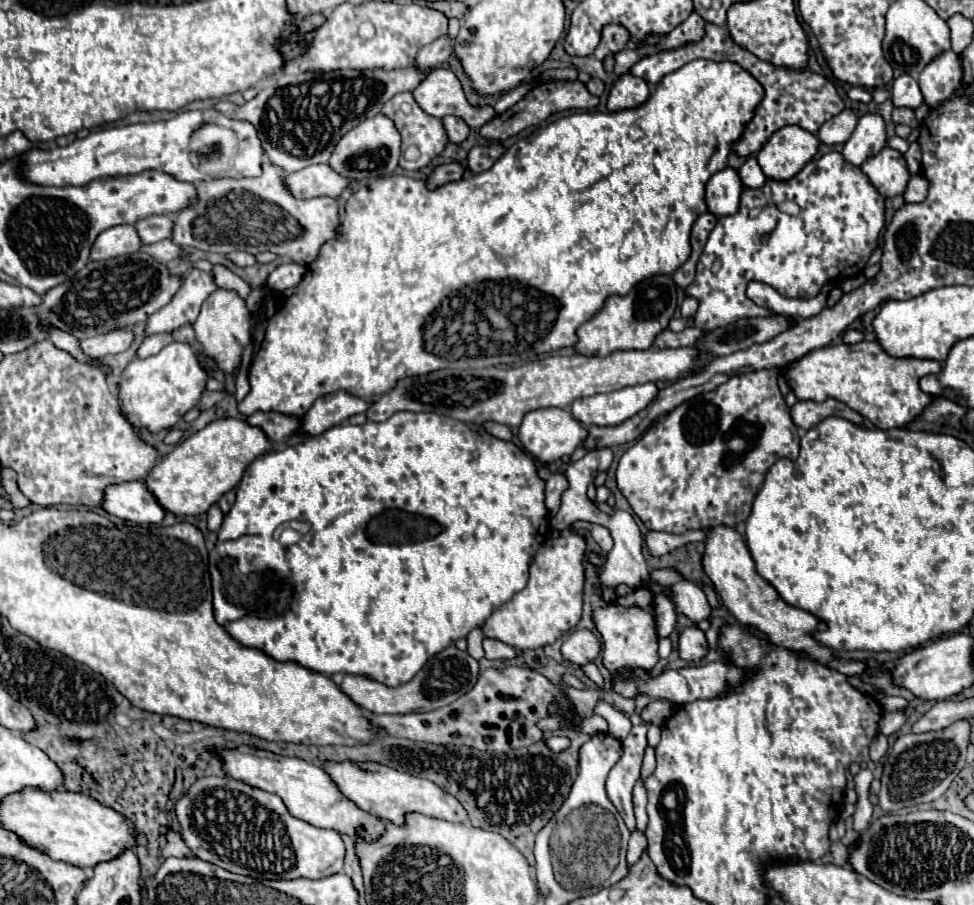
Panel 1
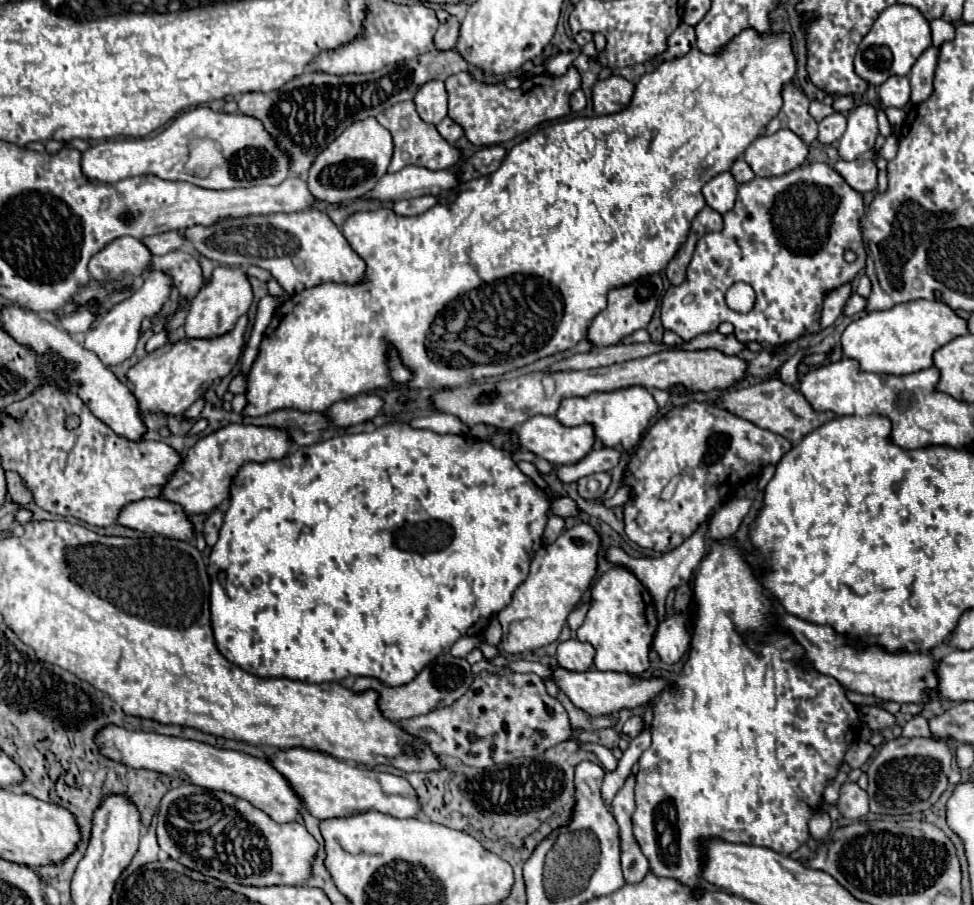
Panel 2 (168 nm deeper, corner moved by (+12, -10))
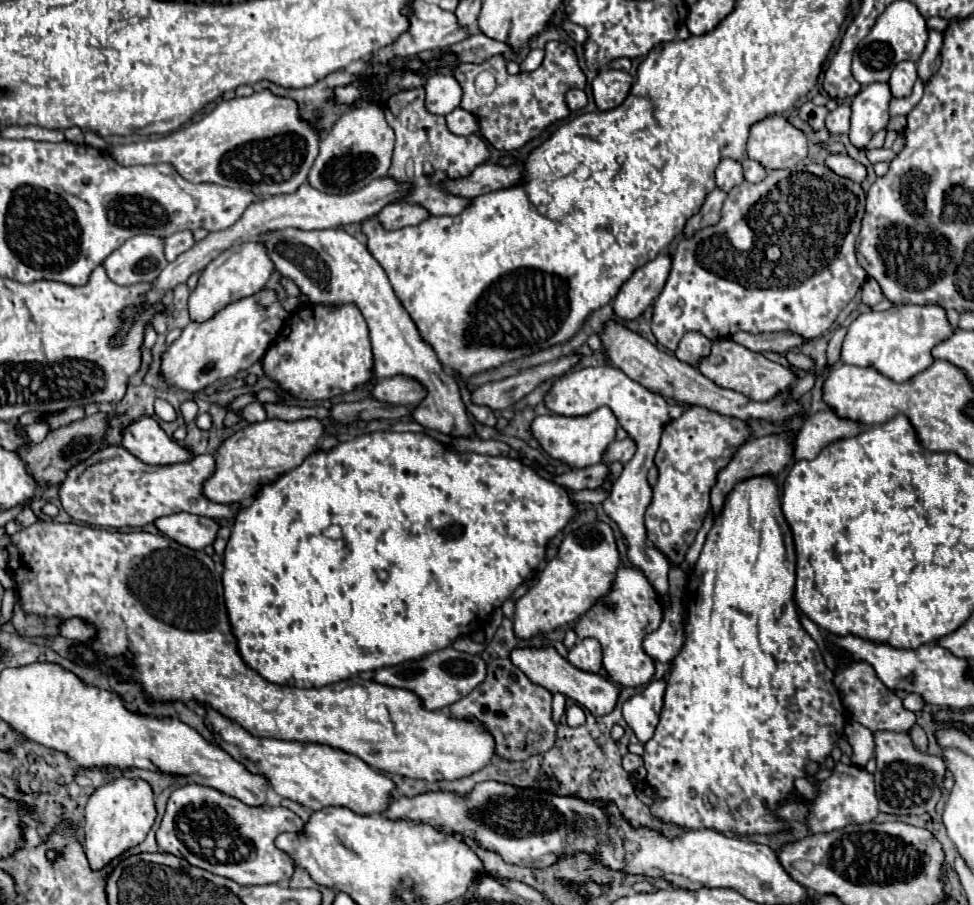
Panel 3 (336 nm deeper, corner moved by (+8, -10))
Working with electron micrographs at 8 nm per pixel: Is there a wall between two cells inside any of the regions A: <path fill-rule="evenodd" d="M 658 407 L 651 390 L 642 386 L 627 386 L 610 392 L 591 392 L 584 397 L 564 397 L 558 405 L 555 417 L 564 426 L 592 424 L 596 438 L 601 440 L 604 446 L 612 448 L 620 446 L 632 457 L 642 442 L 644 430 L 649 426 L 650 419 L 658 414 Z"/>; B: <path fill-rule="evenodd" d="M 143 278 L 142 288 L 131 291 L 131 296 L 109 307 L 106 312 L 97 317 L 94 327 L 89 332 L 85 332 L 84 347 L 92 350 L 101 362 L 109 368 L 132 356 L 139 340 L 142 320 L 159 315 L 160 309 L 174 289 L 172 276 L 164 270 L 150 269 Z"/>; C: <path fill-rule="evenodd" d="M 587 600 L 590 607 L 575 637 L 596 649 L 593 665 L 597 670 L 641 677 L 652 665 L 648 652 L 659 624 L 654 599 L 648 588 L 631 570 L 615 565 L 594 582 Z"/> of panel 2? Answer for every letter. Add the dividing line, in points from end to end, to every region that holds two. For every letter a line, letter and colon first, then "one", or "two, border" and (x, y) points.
A: one
B: one
C: one

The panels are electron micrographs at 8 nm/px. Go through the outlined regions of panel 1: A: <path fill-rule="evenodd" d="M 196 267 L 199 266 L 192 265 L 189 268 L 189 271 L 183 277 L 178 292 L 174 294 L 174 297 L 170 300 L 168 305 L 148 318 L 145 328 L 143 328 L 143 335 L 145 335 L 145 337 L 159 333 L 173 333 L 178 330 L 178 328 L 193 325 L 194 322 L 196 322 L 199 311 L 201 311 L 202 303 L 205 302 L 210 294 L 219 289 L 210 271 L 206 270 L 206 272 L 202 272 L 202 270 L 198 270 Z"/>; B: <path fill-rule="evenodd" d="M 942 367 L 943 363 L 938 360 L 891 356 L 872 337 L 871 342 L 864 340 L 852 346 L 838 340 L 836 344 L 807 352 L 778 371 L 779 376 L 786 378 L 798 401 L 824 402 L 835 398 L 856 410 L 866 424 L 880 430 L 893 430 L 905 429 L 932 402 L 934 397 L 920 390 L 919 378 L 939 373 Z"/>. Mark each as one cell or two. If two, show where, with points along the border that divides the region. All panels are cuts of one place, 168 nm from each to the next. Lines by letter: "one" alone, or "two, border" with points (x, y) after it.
A: one
B: one

